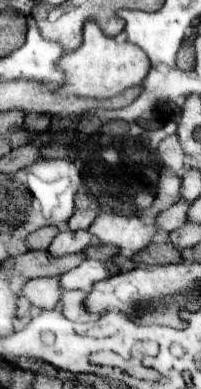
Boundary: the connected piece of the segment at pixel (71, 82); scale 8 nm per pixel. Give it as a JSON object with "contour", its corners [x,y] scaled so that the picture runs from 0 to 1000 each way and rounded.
{"contour":[[[428,59],[408,116],[378,131],[328,136],[289,157],[289,172],[328,193],[318,219],[289,229],[289,244],[547,254],[547,249],[597,244],[637,224],[697,219],[716,198],[736,193],[746,157],[726,152],[726,136],[697,121],[667,121],[667,111],[577,105],[557,95],[527,95],[478,59]]]}

